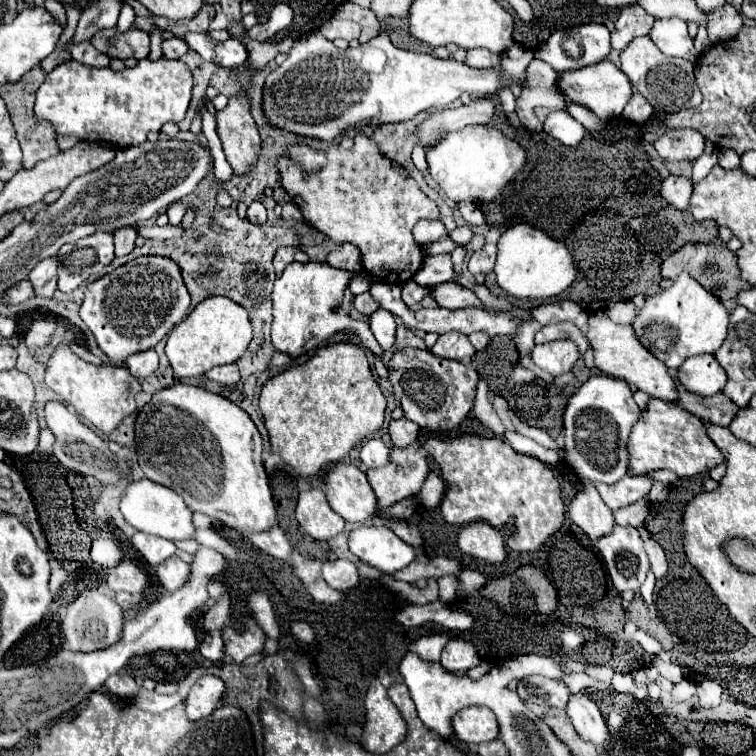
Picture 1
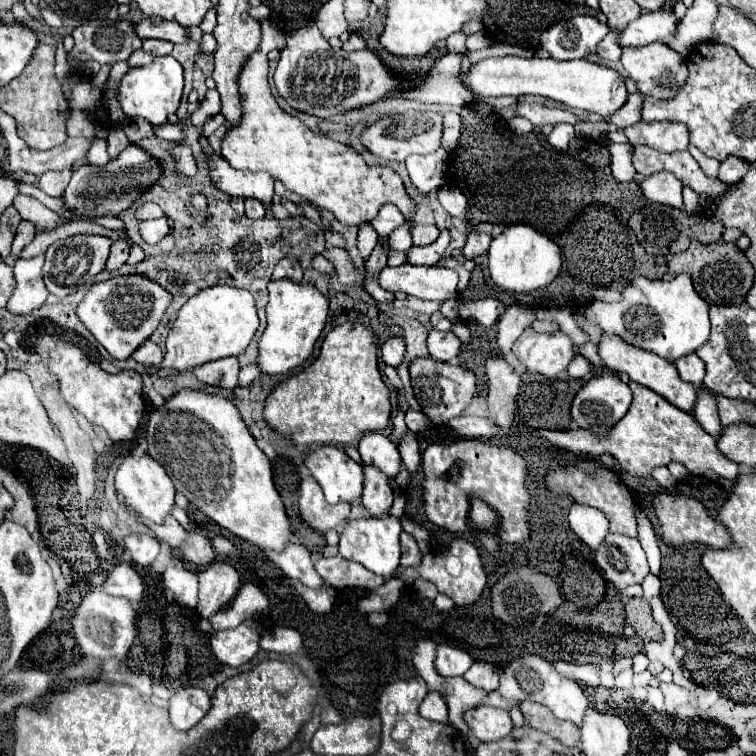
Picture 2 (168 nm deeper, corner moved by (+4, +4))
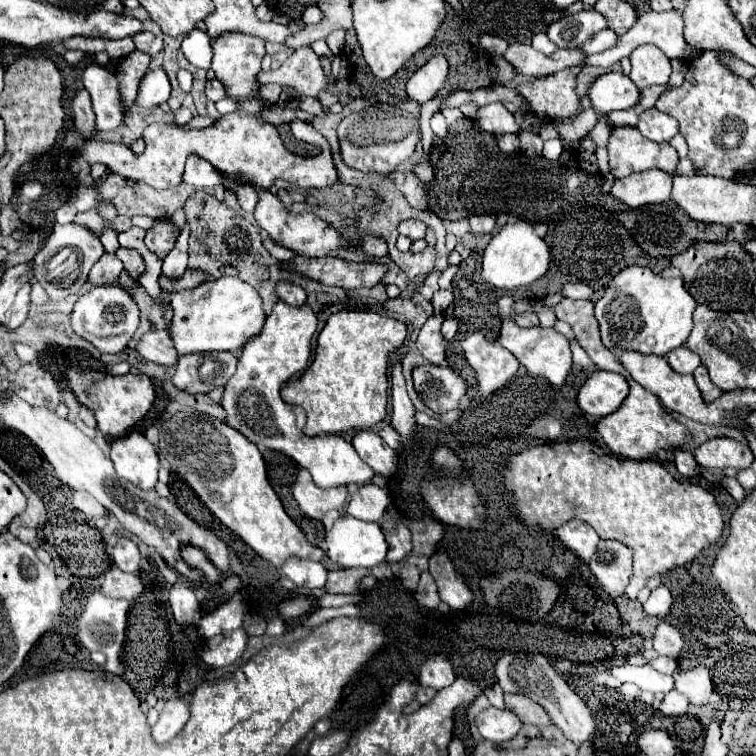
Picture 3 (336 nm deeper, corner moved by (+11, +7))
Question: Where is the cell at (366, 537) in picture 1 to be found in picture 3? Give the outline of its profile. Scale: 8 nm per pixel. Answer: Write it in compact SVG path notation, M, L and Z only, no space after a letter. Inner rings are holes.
M341 516L333 524L333 528L327 532L325 540L329 544L327 556L345 568L357 568L357 566L373 568L373 566L381 564L387 554L387 542L385 542L385 534L383 534L381 526L377 522L361 522L353 516Z

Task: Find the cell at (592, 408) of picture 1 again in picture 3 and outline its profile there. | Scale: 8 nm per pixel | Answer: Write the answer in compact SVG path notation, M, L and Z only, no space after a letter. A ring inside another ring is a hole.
M599 370L587 378L579 390L579 408L589 416L607 416L627 398L629 384L617 372Z

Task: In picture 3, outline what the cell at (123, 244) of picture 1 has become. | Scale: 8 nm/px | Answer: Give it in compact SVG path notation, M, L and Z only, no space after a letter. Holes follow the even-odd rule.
M103 254L101 260L91 268L89 272L89 282L93 286L107 286L107 284L115 284L119 274L123 270L121 260L115 254Z

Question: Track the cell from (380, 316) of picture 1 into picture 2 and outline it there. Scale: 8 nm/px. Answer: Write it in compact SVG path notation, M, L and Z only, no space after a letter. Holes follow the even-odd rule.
M390 337L380 345L382 361L396 367L404 355L404 339L402 337Z

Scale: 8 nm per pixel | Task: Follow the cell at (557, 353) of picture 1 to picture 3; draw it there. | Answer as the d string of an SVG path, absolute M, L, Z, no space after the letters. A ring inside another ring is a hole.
M505 320L498 340L533 376L544 378L553 388L561 388L565 384L565 378L573 366L573 358L569 350L569 340L555 328L521 328L513 320Z

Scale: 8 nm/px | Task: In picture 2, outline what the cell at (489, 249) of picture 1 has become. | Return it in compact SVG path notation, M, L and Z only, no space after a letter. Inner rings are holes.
M472 233L464 245L464 257L472 261L480 255L486 255L490 241L492 241L492 237L488 233Z

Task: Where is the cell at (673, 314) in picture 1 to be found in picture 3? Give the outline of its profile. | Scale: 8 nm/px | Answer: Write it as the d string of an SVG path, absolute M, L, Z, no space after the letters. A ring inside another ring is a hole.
M629 266L623 268L609 286L605 288L605 294L595 302L595 318L601 328L601 340L609 350L635 350L641 354L657 354L665 356L669 350L679 348L693 328L693 310L697 302L689 296L689 292L683 288L681 278L663 278L659 274L653 274L645 266Z

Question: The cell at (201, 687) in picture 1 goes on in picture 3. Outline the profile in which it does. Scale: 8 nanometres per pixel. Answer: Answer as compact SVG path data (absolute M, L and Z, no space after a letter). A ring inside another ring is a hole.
M171 698L165 702L163 712L159 714L157 724L153 726L153 740L157 744L165 744L171 738L175 738L181 728L187 724L189 720L189 706L179 700L179 698Z

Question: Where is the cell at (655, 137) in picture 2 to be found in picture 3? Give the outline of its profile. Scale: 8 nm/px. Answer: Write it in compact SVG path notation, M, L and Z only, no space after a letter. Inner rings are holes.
M657 108L643 110L637 128L645 138L655 142L669 142L679 132L677 120L665 112L659 112Z

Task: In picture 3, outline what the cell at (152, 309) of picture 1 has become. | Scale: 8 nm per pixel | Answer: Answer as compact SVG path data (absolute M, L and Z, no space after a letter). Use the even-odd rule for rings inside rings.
M97 286L83 294L71 312L73 330L103 354L119 354L131 342L139 326L139 308L119 286Z

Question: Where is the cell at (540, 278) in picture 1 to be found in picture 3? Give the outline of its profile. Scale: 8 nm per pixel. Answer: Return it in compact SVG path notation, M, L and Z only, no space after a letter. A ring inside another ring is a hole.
M517 220L517 222L509 222L503 228L499 228L489 246L485 248L483 254L483 270L481 276L485 282L489 282L491 286L499 288L499 290L513 290L513 288L521 288L521 286L529 286L531 282L539 280L547 268L549 268L549 248L543 242L543 238L539 238L533 230L533 226L525 220Z

